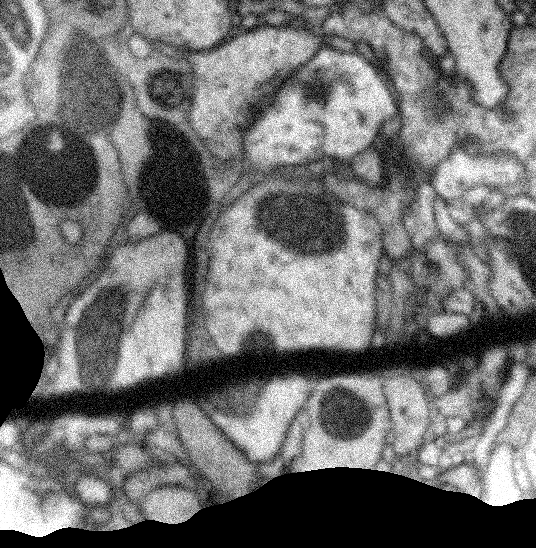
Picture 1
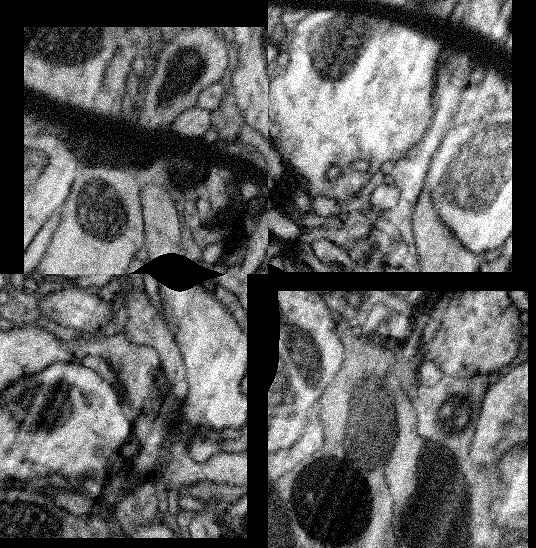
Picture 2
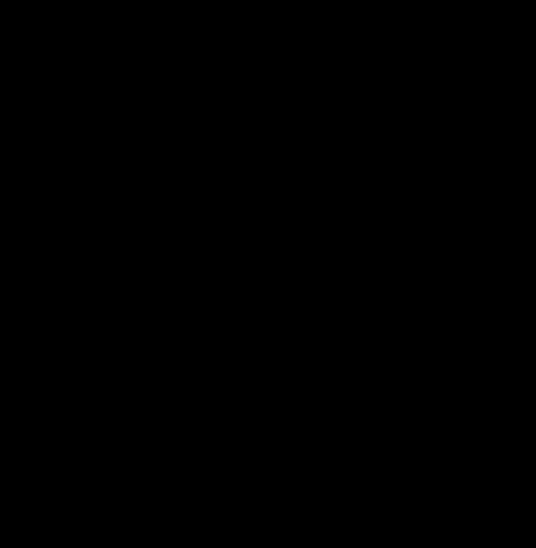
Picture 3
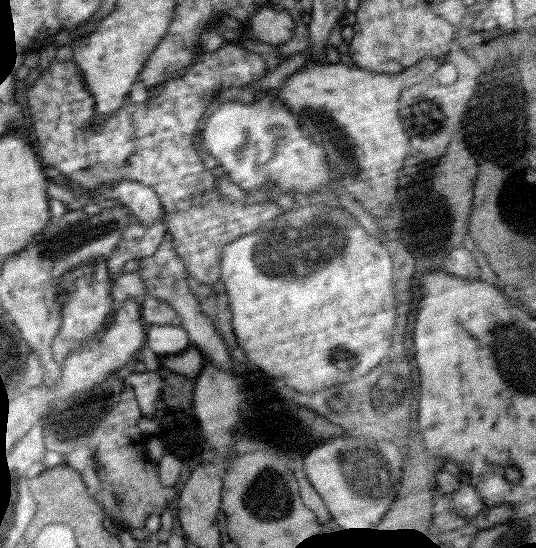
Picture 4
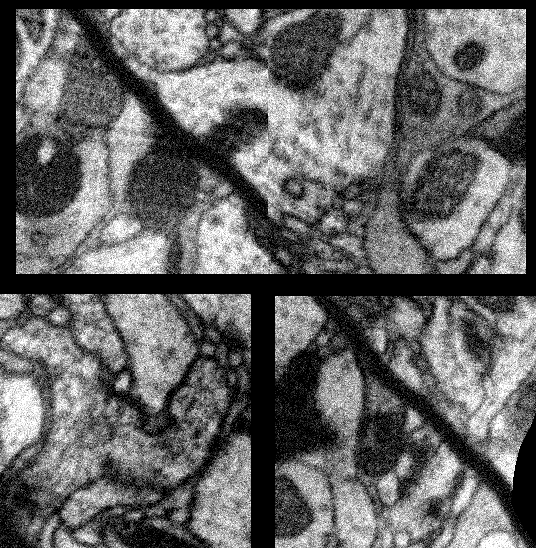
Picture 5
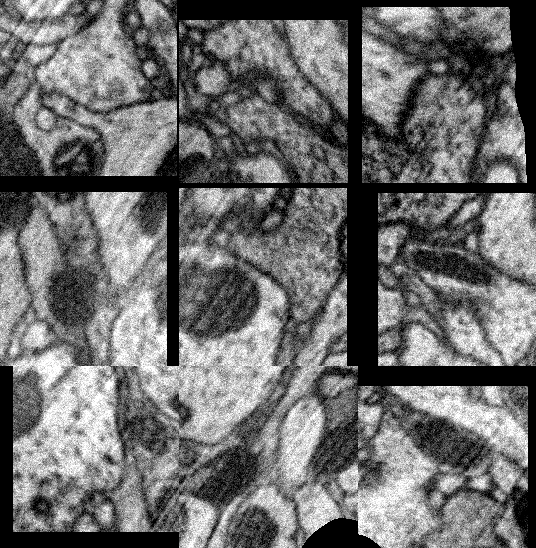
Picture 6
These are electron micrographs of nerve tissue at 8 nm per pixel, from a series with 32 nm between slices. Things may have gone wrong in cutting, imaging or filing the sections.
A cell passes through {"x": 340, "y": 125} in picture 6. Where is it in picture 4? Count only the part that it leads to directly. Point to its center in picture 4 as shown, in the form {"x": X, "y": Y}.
{"x": 139, "y": 92}

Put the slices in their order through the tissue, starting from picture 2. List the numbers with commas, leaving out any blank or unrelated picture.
2, 1, 5, 4, 6

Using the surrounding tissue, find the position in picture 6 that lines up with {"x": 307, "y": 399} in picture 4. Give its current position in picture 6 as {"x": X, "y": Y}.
{"x": 213, "y": 449}

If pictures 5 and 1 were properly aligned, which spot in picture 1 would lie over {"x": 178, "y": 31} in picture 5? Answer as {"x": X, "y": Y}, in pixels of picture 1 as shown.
{"x": 201, "y": 10}

